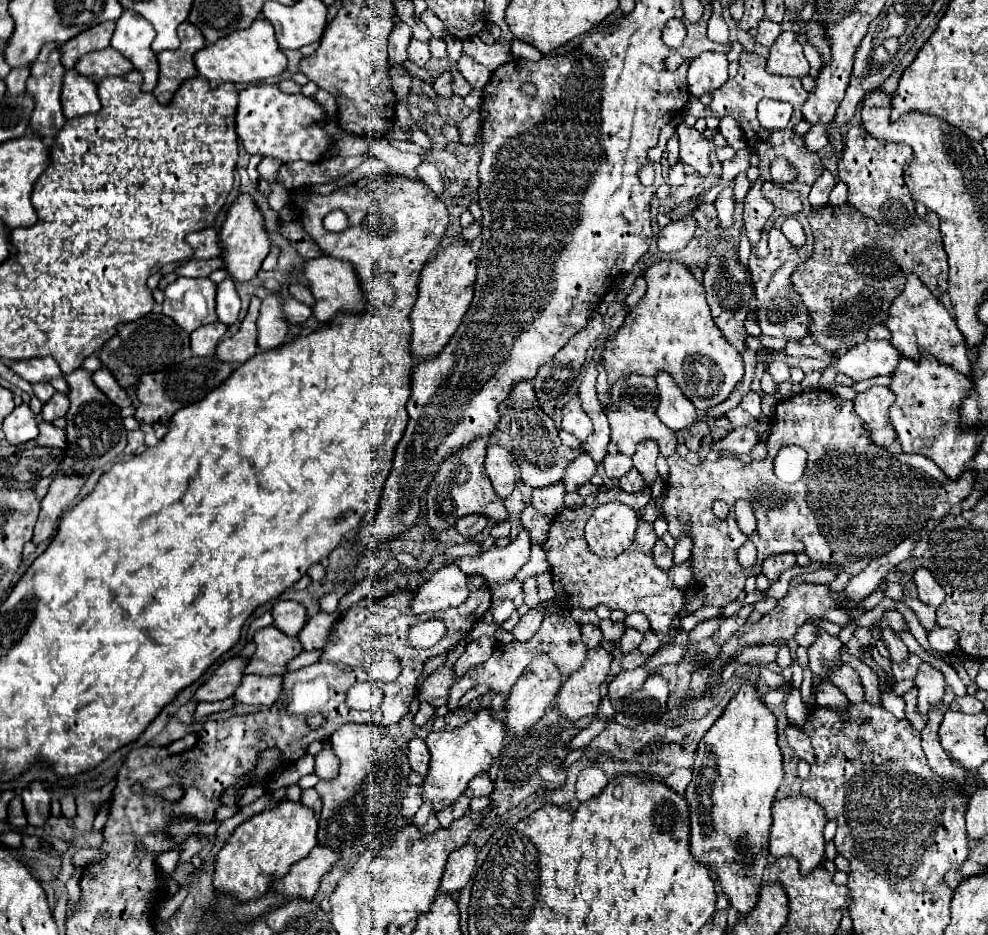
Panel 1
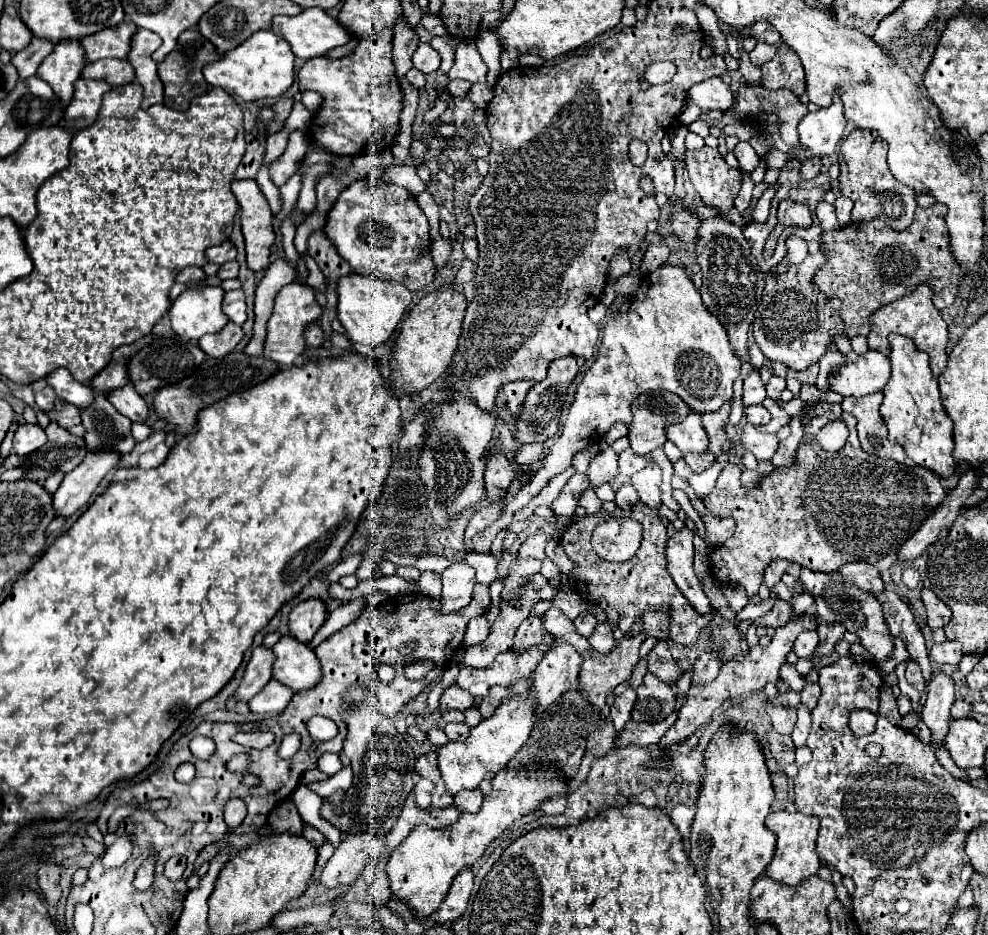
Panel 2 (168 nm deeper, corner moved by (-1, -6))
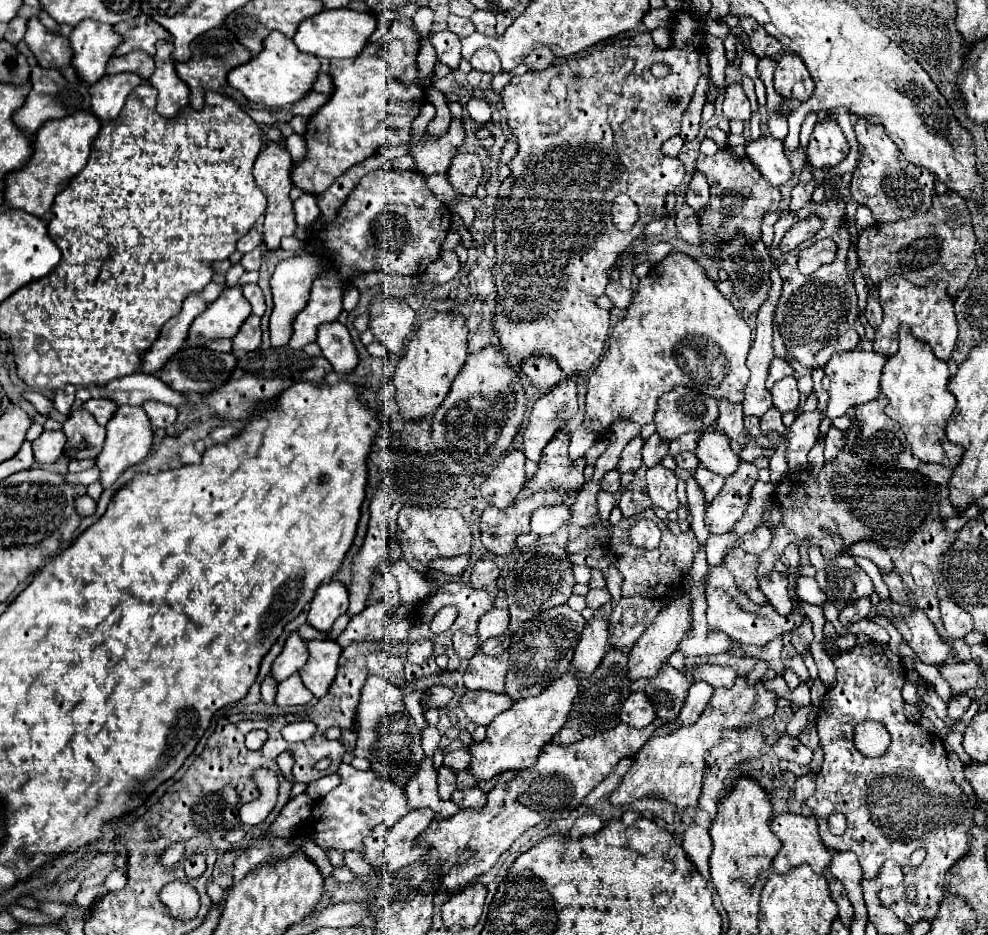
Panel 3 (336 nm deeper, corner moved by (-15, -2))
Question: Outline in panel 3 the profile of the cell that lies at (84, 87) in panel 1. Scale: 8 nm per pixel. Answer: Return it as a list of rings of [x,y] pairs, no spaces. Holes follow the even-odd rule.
[[[129,72],[103,76],[103,80],[95,82],[89,88],[91,110],[95,112],[95,116],[101,122],[115,120],[115,116],[119,116],[129,92],[135,86],[139,86],[141,82],[143,82],[141,76],[135,76],[135,74],[129,74]]]

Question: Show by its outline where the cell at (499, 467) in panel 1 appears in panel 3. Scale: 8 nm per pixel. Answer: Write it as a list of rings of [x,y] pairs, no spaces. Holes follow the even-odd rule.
[[[521,450],[505,454],[481,484],[483,498],[497,508],[507,508],[509,504],[513,504],[515,496],[521,492],[527,480],[523,466],[525,456]]]

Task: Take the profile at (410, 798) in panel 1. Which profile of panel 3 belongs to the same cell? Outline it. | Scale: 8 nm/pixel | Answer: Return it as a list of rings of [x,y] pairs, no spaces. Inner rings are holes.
[[[441,766],[439,768],[439,796],[443,800],[449,800],[451,794],[457,790],[455,786],[455,772],[447,766]]]

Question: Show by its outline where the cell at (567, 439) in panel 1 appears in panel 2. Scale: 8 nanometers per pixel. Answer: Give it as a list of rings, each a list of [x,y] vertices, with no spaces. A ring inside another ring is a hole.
[[[543,443],[525,444],[516,449],[516,462],[521,465],[532,464],[535,457],[538,457],[542,452]]]

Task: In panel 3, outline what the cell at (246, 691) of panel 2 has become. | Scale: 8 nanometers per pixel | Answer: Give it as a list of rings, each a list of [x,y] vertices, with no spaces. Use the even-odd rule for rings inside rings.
[[[291,632],[283,652],[279,654],[279,658],[275,660],[273,668],[271,668],[271,676],[275,676],[277,682],[289,678],[291,674],[299,672],[303,668],[303,664],[307,664],[309,660],[309,648],[307,642],[299,636],[299,632]]]

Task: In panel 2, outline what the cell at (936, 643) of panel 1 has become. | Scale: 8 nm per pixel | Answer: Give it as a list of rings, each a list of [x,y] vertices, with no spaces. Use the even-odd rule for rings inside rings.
[[[945,640],[943,644],[933,644],[931,652],[929,652],[931,660],[935,660],[939,666],[943,664],[951,664],[951,666],[957,666],[963,652],[961,652],[961,644],[953,642],[953,640]]]

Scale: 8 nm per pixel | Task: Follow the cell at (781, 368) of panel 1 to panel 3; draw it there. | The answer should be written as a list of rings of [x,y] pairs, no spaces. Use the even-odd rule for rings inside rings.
[[[787,376],[779,382],[773,384],[771,388],[771,396],[773,396],[773,406],[781,412],[793,412],[799,406],[799,390],[797,390],[797,380],[793,376]]]

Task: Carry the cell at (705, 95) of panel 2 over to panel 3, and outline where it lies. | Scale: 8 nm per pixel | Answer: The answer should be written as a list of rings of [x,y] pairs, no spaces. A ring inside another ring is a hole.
[[[731,84],[727,86],[727,90],[723,92],[723,114],[727,120],[749,120],[751,118],[751,106],[747,96],[741,90],[741,84]]]

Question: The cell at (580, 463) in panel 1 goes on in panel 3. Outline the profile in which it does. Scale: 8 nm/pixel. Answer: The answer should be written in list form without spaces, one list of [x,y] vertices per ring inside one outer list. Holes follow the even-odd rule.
[[[637,436],[625,446],[625,450],[621,454],[621,460],[619,460],[619,466],[617,466],[619,472],[637,470],[641,466],[641,448],[643,448],[643,444],[645,444],[645,440],[641,436]]]

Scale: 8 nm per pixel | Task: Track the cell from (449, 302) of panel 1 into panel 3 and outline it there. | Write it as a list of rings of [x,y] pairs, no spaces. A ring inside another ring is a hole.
[[[435,314],[431,320],[423,322],[415,336],[409,340],[405,354],[401,356],[397,370],[393,374],[395,384],[395,402],[399,412],[403,412],[405,420],[421,420],[423,416],[431,416],[445,396],[449,388],[463,368],[467,358],[467,326],[465,318],[457,314]]]

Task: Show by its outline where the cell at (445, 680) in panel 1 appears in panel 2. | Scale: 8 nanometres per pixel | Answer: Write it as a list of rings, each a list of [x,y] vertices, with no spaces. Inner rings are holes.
[[[451,684],[449,688],[443,690],[441,694],[441,700],[439,700],[439,710],[445,712],[445,710],[465,710],[473,704],[473,696],[469,696],[469,692],[457,688],[457,684]]]

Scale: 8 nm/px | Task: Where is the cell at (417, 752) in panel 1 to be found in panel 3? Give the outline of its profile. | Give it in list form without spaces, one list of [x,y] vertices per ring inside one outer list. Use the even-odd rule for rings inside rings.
[[[467,750],[447,752],[447,754],[445,754],[445,760],[443,760],[443,764],[449,766],[451,770],[455,770],[455,774],[457,774],[457,772],[463,772],[463,770],[469,770],[469,766],[471,766],[469,762],[471,762],[471,754],[469,754]]]

